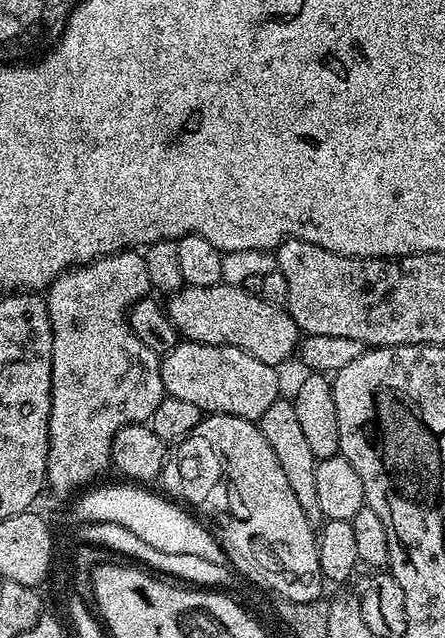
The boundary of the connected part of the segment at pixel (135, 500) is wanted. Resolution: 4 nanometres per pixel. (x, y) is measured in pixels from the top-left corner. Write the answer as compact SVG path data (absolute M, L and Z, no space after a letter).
M128 482L93 486L82 491L69 508L69 516L76 526L89 523L115 523L134 532L145 544L160 549L161 552L173 555L193 555L212 561L215 564L225 564L226 554L221 548L218 538L200 520L195 520L183 510L176 501L157 495L148 487Z

